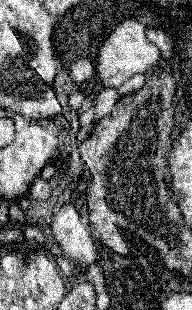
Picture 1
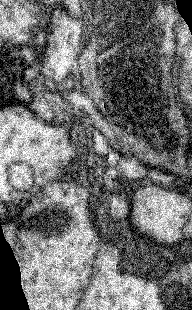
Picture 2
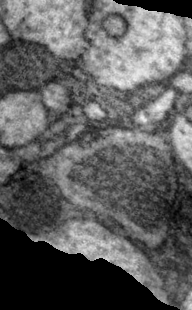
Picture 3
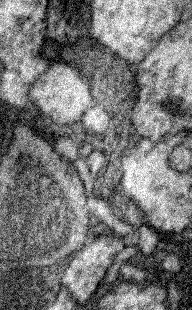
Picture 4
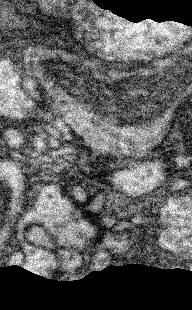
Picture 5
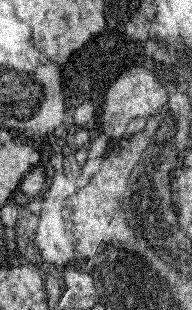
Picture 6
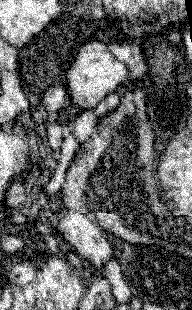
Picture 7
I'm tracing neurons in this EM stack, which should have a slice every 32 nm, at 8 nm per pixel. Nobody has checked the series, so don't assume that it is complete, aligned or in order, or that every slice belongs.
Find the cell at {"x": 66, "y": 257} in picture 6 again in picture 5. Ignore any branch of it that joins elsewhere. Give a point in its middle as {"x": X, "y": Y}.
{"x": 148, "y": 175}

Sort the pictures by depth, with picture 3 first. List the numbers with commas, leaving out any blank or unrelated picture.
3, 4, 2, 7, 1, 5, 6

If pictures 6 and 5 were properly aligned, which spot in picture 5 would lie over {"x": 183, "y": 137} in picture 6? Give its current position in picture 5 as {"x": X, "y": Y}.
{"x": 66, "y": 53}

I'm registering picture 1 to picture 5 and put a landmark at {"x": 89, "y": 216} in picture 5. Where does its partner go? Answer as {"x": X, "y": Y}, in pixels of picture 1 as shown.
{"x": 27, "y": 184}

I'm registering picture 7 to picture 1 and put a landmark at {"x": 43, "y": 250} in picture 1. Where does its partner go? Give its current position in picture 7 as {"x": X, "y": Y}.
{"x": 55, "y": 252}

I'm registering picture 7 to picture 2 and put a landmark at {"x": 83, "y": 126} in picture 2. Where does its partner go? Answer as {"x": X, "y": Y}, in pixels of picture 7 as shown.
{"x": 46, "y": 162}

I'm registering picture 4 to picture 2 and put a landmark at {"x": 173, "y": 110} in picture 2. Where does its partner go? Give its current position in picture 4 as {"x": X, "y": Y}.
{"x": 5, "y": 183}

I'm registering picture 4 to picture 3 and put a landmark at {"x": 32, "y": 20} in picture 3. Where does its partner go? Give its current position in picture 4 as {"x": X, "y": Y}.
{"x": 162, "y": 78}

